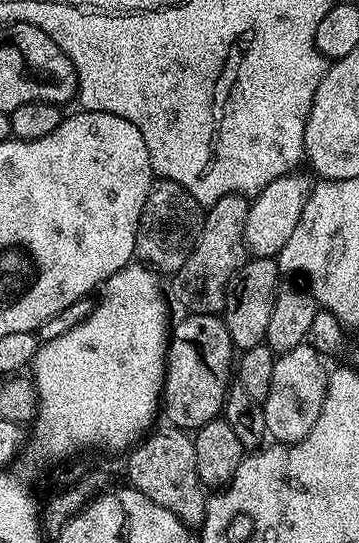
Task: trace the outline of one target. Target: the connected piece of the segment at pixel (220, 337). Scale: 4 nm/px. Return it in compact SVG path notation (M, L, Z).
M185 313L183 317L170 330L171 338L164 368L162 414L179 430L195 432L210 420L221 417L224 398L234 374L234 347L223 317L192 313Z

